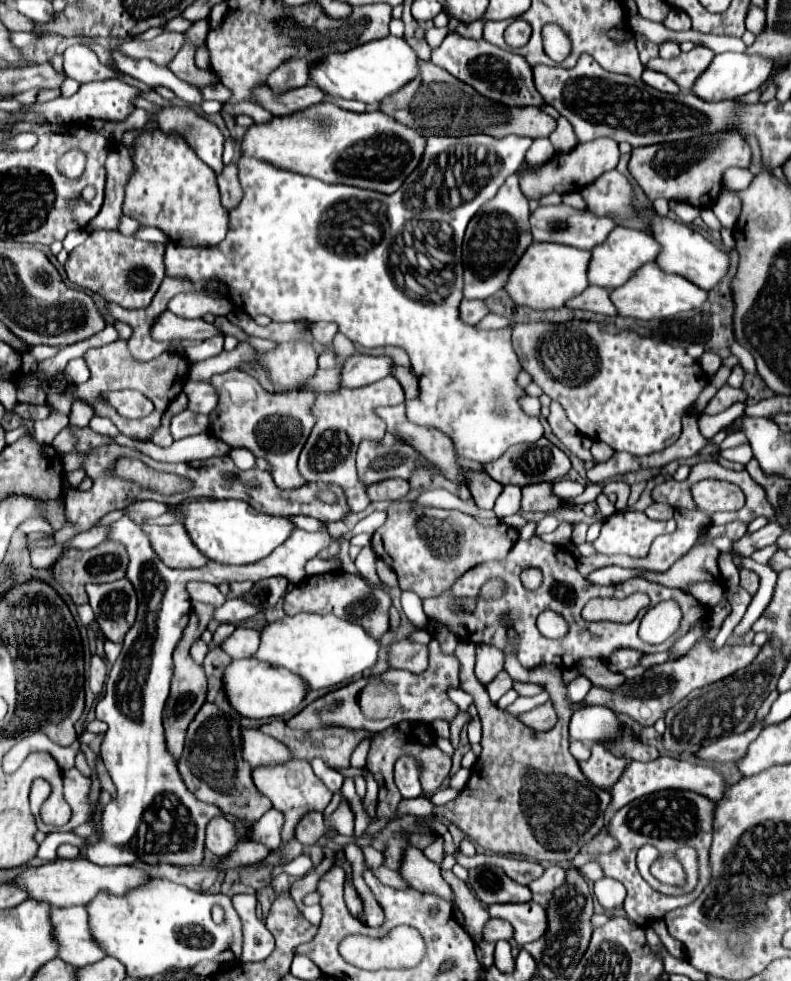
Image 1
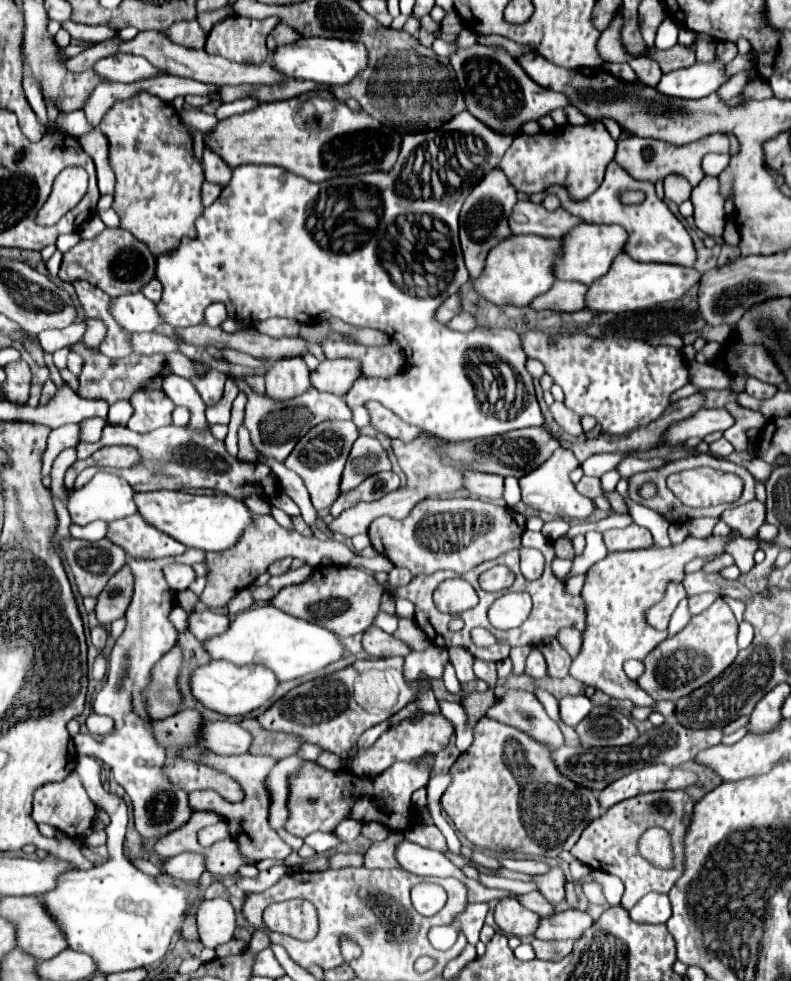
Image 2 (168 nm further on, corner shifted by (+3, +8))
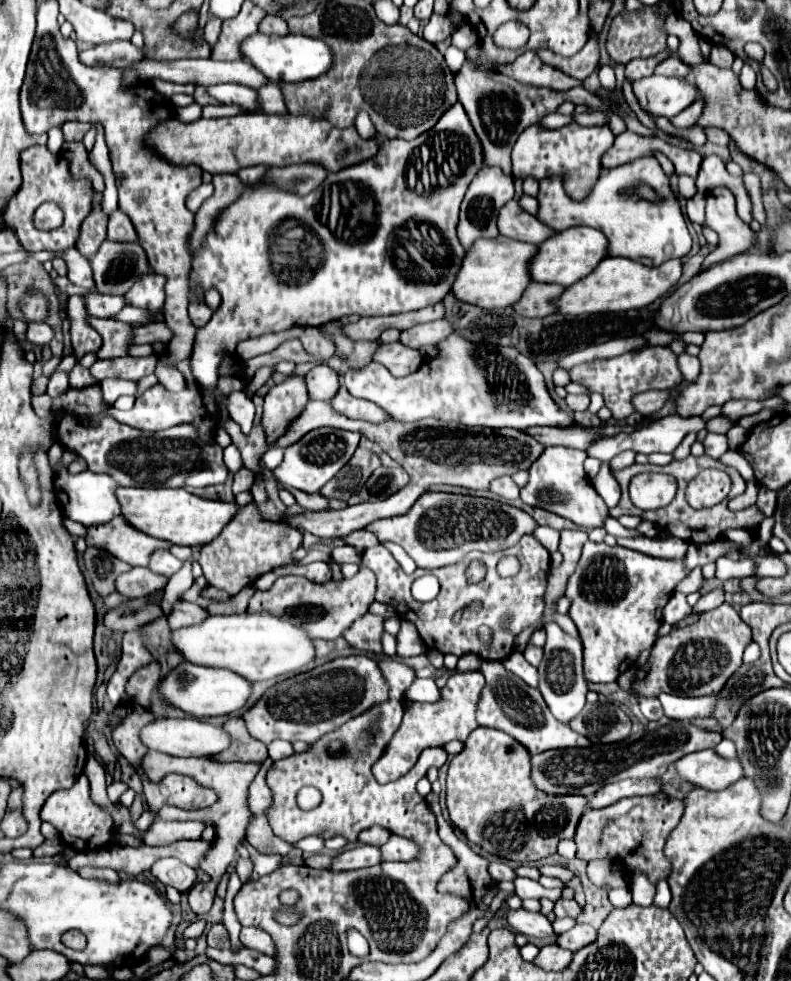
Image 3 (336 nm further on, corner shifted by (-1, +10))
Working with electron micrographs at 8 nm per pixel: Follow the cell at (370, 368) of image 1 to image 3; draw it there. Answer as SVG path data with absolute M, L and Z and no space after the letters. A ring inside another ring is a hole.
M316 365L312 367L306 377L306 387L308 387L308 397L310 399L320 399L320 401L328 401L336 395L338 387L340 387L340 375L336 371L332 371L328 365Z

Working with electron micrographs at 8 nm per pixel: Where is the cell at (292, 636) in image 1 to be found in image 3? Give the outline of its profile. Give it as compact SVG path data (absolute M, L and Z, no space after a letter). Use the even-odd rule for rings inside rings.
M270 613L212 615L196 627L182 627L172 631L172 647L184 655L184 661L204 667L228 669L248 681L274 679L276 675L298 671L314 659L312 639L284 617Z

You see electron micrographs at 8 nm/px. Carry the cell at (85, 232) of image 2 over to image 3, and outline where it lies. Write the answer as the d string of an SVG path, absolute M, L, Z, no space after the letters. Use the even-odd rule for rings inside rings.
M116 209L116 211L110 215L108 239L112 239L112 241L122 241L122 243L138 241L138 235L136 235L136 229L134 229L132 221L130 221L128 215L126 215L124 211L120 211L120 209Z

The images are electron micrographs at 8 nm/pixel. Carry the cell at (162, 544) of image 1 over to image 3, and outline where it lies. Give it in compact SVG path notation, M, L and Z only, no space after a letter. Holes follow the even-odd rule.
M116 517L108 523L100 523L96 527L86 527L86 545L104 547L110 555L116 555L116 559L122 559L130 565L148 565L148 557L154 549L170 547L166 541L154 539L150 535L144 535L130 527L124 519Z

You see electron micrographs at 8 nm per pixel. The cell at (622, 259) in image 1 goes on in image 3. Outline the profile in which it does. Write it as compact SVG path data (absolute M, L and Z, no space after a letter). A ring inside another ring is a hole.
M570 227L538 245L536 257L532 257L532 263L528 263L530 275L534 281L540 281L540 283L558 283L568 287L578 279L586 277L600 263L600 259L606 257L606 247L608 247L608 241L602 231L592 227Z

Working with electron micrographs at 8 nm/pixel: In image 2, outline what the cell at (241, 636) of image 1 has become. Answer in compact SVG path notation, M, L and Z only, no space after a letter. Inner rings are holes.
M196 611L188 617L188 621L190 621L190 633L194 637L198 637L200 641L226 633L226 629L230 625L228 615L218 615L212 611Z

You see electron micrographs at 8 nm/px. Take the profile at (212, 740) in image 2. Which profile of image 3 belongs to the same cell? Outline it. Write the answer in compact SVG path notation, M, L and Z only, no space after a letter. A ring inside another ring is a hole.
M156 719L148 723L140 731L140 741L146 745L146 749L162 751L168 755L180 755L180 757L206 757L206 755L216 755L224 751L230 745L230 735L222 727L208 725L198 719Z

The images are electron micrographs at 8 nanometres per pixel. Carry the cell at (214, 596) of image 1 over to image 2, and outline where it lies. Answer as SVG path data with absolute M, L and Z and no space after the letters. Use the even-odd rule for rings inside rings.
M174 563L174 565L168 565L164 569L164 575L166 575L166 581L168 585L174 589L174 591L184 591L190 587L190 583L196 579L196 573L190 565L180 565L180 563Z

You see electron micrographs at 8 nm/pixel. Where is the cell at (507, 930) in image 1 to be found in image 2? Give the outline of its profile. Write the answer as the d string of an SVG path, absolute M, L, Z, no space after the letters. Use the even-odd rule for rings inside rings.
M500 899L494 909L494 919L504 935L526 937L536 931L540 917L522 907L516 899Z

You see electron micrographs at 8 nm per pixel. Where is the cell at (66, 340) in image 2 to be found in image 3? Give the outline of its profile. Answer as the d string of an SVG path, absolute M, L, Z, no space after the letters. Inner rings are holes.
M28 323L28 329L26 329L26 339L30 343L40 343L40 345L46 345L50 343L52 339L52 327L46 325L46 323Z

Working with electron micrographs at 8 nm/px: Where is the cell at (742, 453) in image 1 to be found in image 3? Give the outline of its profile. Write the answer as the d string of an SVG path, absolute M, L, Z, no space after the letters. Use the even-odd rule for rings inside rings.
M708 433L702 441L704 449L706 449L706 455L718 459L722 453L728 451L728 441L726 441L726 435L722 433Z

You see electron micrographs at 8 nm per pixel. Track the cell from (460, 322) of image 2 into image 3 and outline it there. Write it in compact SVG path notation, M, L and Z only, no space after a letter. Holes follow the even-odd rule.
M440 319L440 321L432 321L432 323L424 323L424 325L404 329L400 333L400 341L404 341L406 345L418 349L422 345L444 341L450 335L450 331L452 331L452 325L444 319Z

